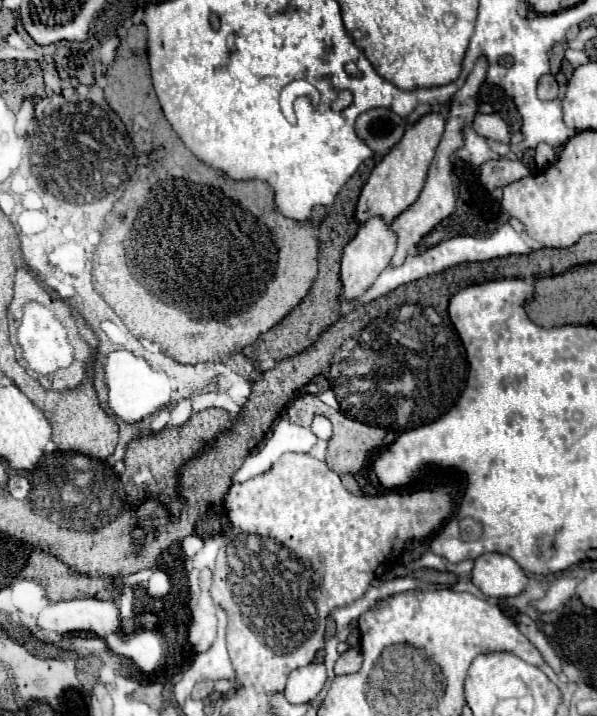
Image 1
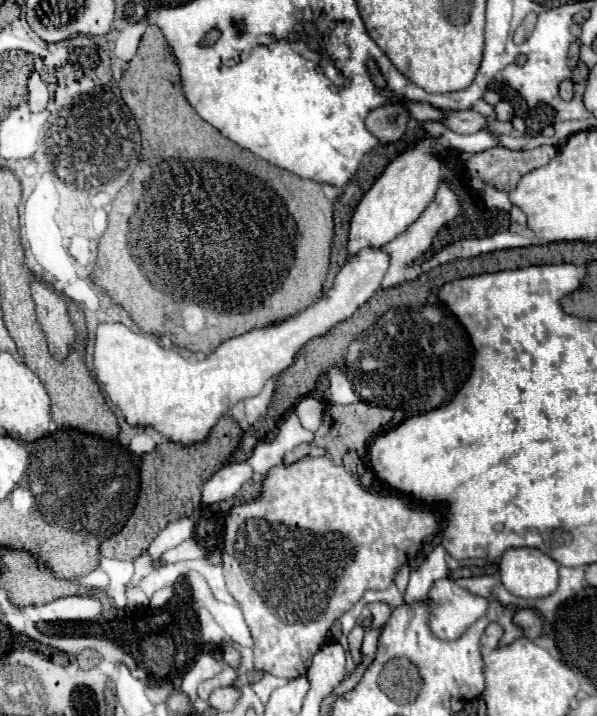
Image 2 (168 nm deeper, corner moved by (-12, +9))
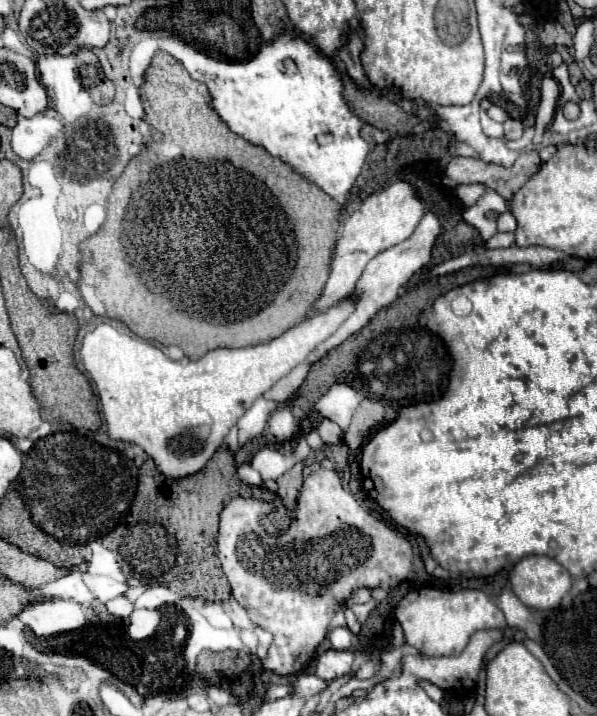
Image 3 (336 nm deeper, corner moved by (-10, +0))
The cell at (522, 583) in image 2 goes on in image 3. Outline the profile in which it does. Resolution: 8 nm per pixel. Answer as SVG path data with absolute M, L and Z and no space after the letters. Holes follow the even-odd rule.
M526 556L510 572L512 592L528 608L556 608L570 584L568 570L548 556Z

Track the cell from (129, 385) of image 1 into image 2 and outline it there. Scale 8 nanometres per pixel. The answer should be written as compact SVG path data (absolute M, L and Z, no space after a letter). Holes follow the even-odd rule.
M380 249L360 251L346 261L330 291L314 305L286 321L232 337L210 355L198 359L184 359L178 351L160 347L152 335L134 333L124 323L100 323L94 339L96 377L128 425L152 427L162 437L182 445L202 443L232 405L258 395L268 379L276 379L294 363L298 351L308 341L326 335L364 305L378 291L388 259Z

